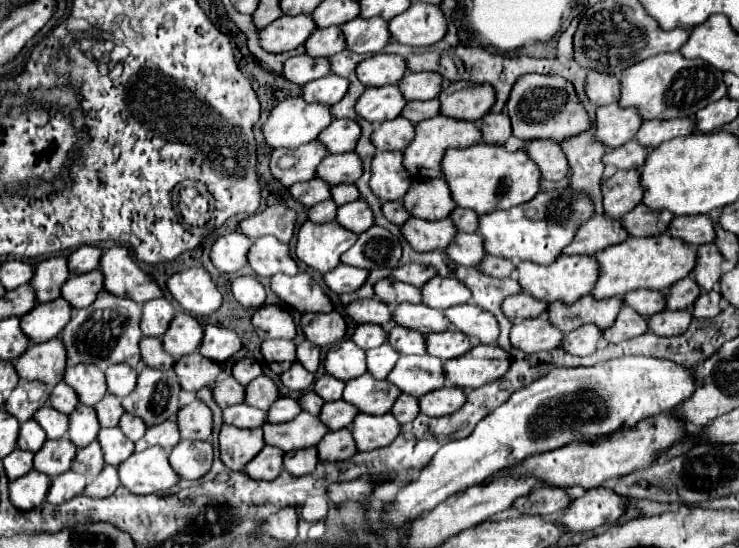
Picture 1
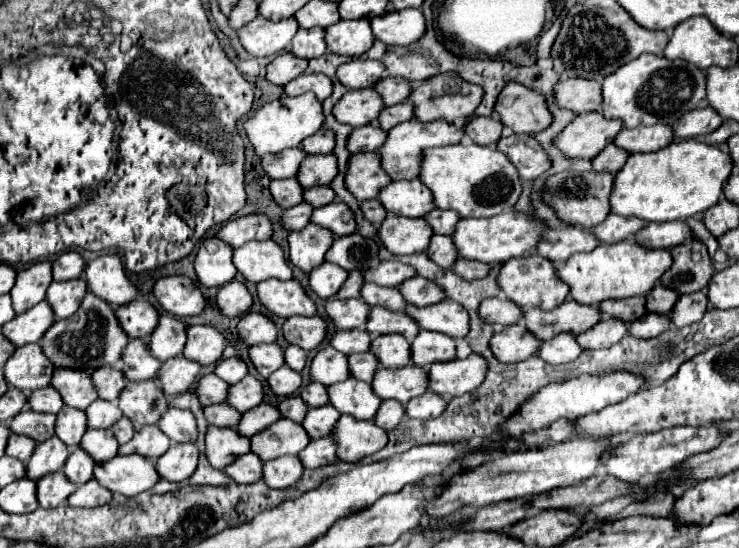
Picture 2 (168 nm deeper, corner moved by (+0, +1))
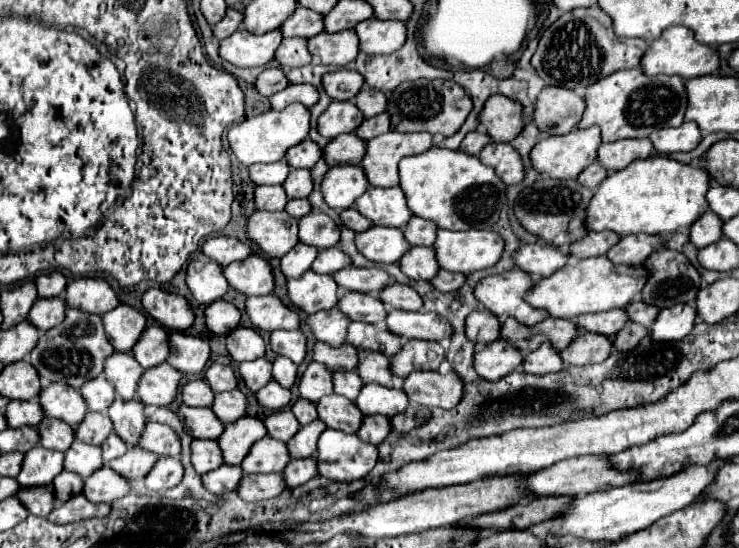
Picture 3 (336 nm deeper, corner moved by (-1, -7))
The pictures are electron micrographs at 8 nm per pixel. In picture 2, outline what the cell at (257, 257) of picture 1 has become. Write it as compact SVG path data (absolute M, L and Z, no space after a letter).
M274 240L248 242L236 248L232 262L236 264L236 270L248 282L254 282L254 284L268 278L278 278L278 280L292 278L292 270L284 260L284 252Z

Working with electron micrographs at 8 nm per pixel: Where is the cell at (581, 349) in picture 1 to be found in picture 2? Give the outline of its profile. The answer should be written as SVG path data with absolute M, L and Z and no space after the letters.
M562 332L562 334L556 334L554 338L542 342L538 356L546 364L566 364L566 362L572 362L574 358L578 358L580 352L582 352L582 348L578 346L574 334Z

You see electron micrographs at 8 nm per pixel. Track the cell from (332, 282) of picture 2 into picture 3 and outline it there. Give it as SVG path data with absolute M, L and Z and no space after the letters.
M313 270L305 272L297 280L289 280L289 298L291 302L305 310L307 314L329 310L333 308L337 300L337 282L329 274L317 274Z

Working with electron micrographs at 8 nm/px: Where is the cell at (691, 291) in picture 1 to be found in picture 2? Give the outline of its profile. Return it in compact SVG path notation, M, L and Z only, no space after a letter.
M656 286L652 288L652 292L648 292L646 296L646 308L648 312L660 312L660 314L670 314L672 304L678 300L676 292L670 292L670 288L662 288Z

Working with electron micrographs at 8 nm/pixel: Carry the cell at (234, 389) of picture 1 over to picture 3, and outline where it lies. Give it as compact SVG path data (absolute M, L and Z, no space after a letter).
M205 380L187 382L181 390L181 396L187 406L211 406L215 400L215 392L209 388Z

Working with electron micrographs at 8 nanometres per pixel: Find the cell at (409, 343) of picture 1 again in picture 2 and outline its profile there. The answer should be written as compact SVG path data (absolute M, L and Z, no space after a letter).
M400 334L376 336L370 344L370 350L378 358L382 368L404 368L412 364L410 342Z

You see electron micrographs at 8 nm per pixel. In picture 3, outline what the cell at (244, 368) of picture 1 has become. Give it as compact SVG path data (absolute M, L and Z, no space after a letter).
M211 364L205 378L207 378L213 392L225 392L225 390L237 388L235 372L231 366L225 366L225 364Z

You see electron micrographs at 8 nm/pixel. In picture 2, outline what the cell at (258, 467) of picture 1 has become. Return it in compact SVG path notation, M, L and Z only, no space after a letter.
M248 452L244 456L238 456L238 460L228 464L228 468L222 468L222 472L238 484L252 484L262 478L262 460L256 454Z

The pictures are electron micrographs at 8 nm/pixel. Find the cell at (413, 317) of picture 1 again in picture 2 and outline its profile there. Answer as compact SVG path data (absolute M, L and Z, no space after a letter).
M370 308L366 330L370 334L388 334L388 332L400 332L408 340L414 340L414 336L420 332L418 324L406 316L404 312L390 312L386 308Z

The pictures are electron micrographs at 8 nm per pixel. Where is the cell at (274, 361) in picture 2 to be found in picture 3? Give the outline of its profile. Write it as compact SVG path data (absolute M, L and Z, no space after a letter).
M267 358L241 362L241 366L239 366L239 374L243 376L247 388L253 390L253 392L261 390L273 378L271 370L273 370L273 364Z

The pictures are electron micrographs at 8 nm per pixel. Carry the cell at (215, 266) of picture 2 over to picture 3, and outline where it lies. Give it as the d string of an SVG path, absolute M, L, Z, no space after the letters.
M203 252L187 266L187 286L199 304L211 304L229 290L223 268Z

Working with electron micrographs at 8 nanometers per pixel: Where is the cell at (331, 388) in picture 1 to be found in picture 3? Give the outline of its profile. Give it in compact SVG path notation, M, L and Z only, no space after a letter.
M299 398L299 400L293 404L291 412L295 414L295 418L299 420L301 426L317 420L317 404L311 402L311 400L305 400L305 398Z

